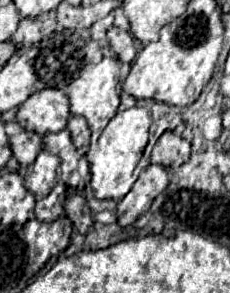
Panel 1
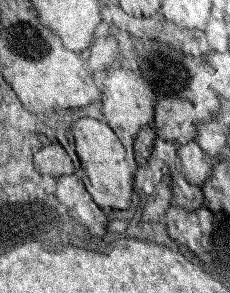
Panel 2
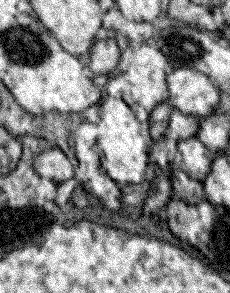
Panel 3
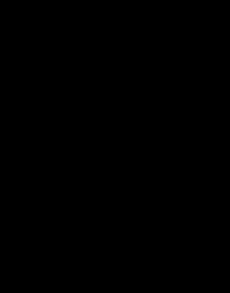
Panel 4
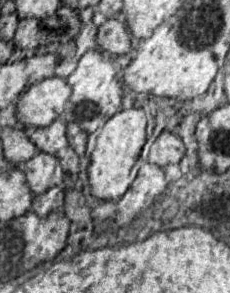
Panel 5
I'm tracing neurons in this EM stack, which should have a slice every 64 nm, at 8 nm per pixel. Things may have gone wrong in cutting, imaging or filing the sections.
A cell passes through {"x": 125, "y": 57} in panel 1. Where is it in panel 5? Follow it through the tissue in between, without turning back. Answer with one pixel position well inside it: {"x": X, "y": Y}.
{"x": 114, "y": 38}

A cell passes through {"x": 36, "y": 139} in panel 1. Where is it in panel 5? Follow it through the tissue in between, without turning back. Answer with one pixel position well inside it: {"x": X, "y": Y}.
{"x": 17, "y": 150}

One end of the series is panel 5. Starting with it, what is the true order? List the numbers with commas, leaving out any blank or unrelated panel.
5, 3, 2, 1

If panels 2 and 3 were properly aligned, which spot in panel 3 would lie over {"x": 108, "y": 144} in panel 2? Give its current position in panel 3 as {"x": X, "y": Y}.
{"x": 122, "y": 119}

